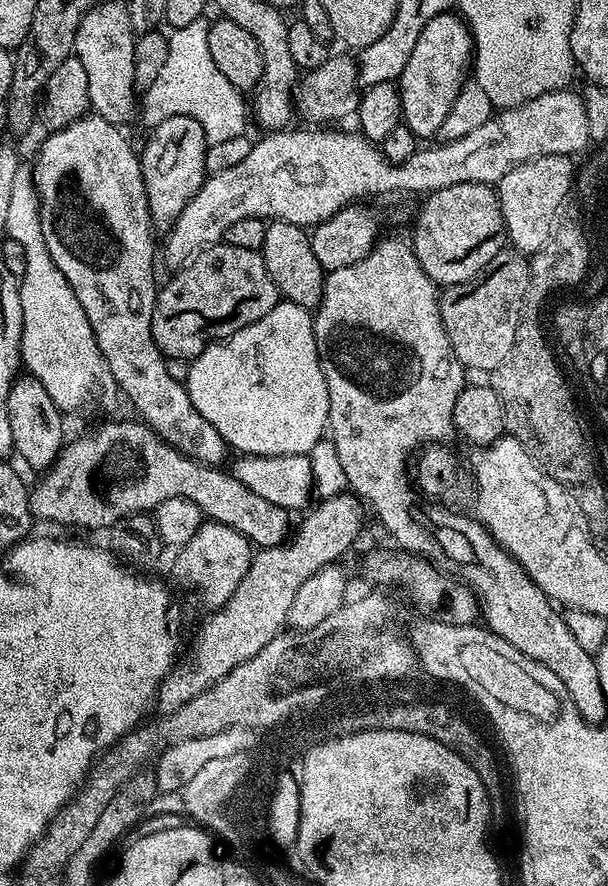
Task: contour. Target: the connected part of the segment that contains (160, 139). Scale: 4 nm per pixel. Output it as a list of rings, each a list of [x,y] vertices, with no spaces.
[[[166,116],[164,121],[151,129],[144,149],[139,149],[142,182],[146,186],[146,198],[150,206],[152,227],[167,230],[174,226],[178,214],[186,210],[186,202],[198,194],[204,185],[206,169],[204,154],[206,141],[204,131],[198,122],[185,116]]]

